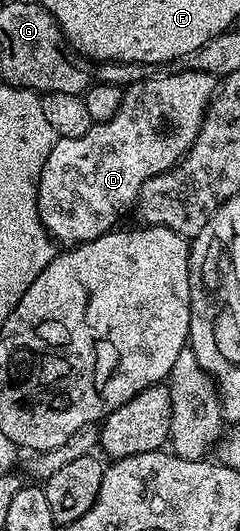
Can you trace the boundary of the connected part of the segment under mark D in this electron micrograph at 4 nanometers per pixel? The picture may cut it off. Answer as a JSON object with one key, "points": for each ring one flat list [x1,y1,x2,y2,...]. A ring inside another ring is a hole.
{"points":[[184,72,133,82,123,89,122,103,112,120,94,123,84,136,59,138,52,152,48,152,48,160,44,160,38,181,40,220,55,243,79,246,81,242,91,242,115,229,121,223,118,221,135,209,142,185,152,176,178,165,190,149,202,130,202,117,219,85,219,79,204,72]]}

